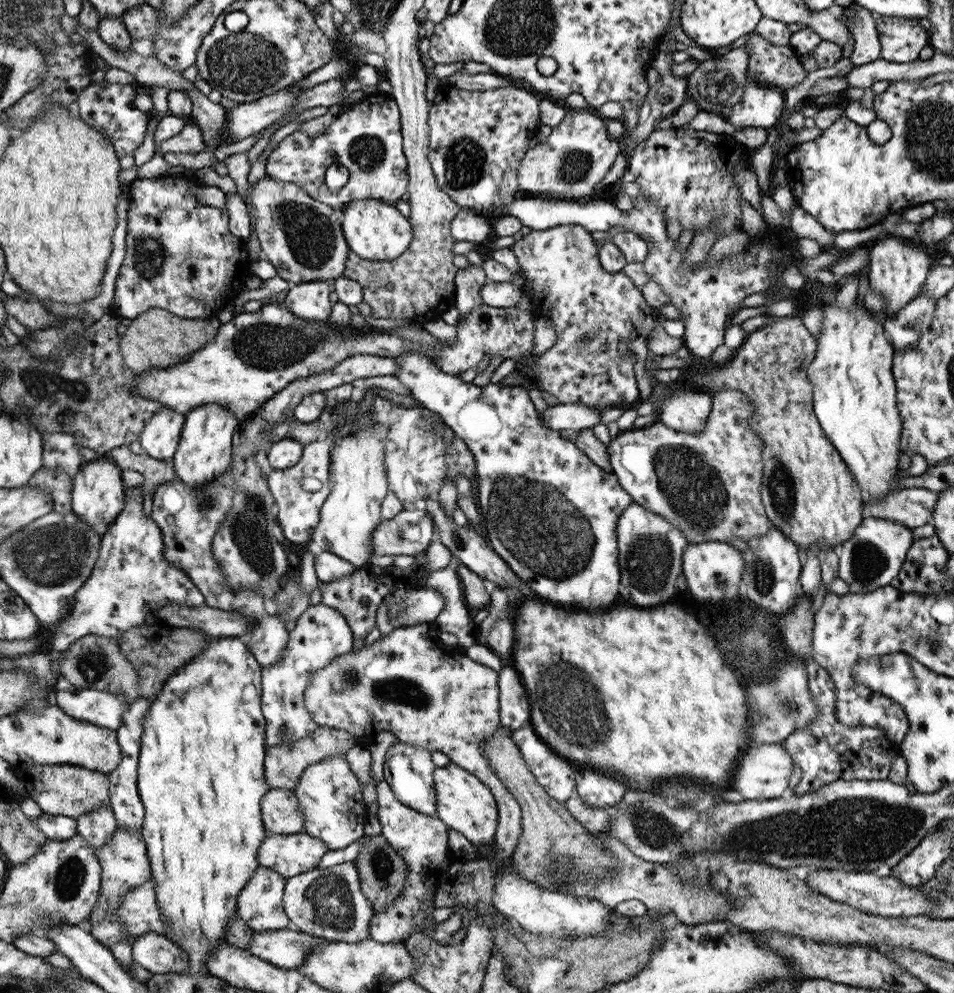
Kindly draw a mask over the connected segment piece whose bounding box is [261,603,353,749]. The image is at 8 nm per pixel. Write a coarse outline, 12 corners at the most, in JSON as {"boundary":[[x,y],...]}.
{"boundary":[[319,603],[282,660],[262,671],[266,749],[314,734],[314,672],[352,649],[353,629]]}

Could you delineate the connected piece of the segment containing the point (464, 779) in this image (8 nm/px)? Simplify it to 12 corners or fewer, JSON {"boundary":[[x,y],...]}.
{"boundary":[[452,762],[433,779],[436,816],[480,848],[492,845],[491,790]]}

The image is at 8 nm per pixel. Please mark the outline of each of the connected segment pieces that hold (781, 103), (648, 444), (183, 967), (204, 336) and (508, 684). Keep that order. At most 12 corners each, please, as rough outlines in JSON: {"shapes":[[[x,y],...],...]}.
{"shapes":[[[748,77],[726,119],[770,129],[785,112],[782,89]],[[711,394],[702,433],[607,446],[633,502],[688,543],[768,533],[754,404]],[[165,936],[132,939],[133,963],[152,974],[188,973],[189,954]],[[163,308],[132,319],[120,337],[136,374],[168,368],[217,338],[218,318]],[[514,668],[498,672],[500,724],[530,724],[530,696]]]}

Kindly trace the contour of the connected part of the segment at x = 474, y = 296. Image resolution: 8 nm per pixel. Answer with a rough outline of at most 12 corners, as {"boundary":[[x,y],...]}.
{"boundary":[[482,265],[457,269],[455,306],[458,323],[482,305],[488,282]]}

